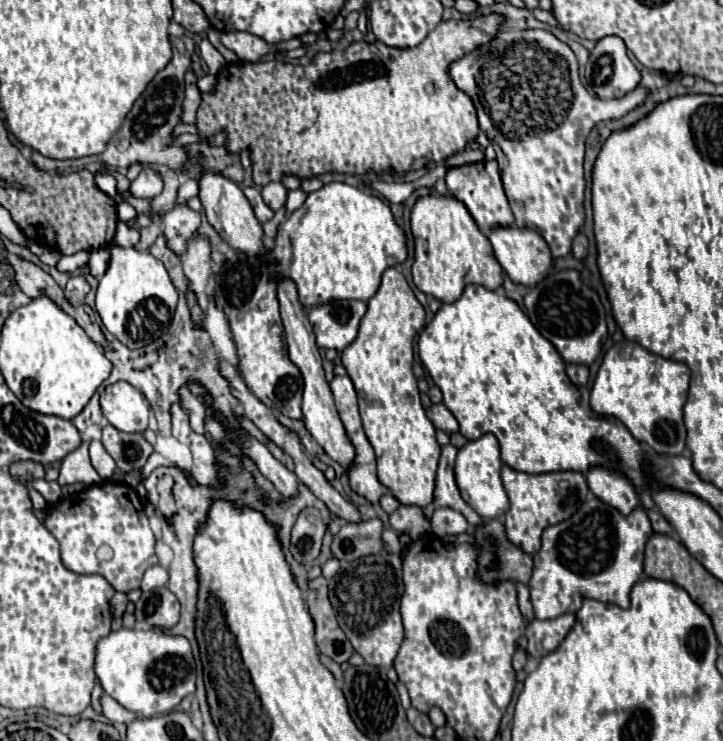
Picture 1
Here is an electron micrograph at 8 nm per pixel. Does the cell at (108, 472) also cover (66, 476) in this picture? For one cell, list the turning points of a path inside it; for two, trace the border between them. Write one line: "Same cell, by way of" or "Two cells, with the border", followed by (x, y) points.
Two cells, with the border (89, 443), (90, 462), (92, 463), (94, 470), (96, 470), (96, 472), (100, 475), (100, 478), (102, 478), (103, 481)

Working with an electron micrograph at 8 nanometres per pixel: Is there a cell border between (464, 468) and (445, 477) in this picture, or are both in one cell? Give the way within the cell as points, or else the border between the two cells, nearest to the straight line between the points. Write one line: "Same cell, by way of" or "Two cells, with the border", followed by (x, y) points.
Two cells, with the border (458, 449), (454, 464), (454, 476), (458, 490), (464, 502), (476, 510), (485, 521)

